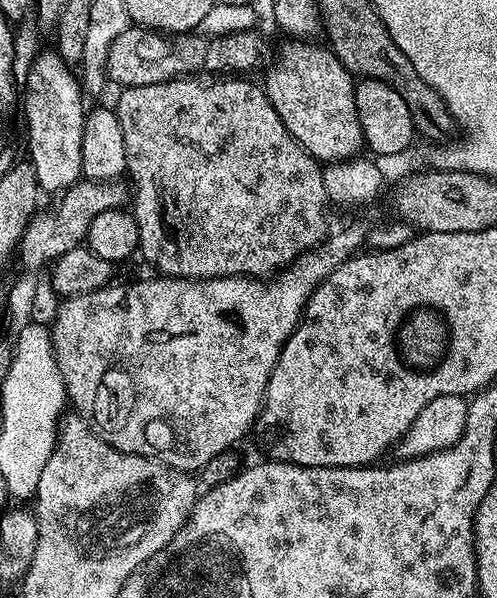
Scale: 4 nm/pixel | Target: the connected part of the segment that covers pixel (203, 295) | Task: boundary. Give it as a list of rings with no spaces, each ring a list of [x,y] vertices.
[[[350,221],[341,232],[333,231],[323,244],[319,244],[311,252],[304,252],[294,263],[275,273],[274,278],[219,276],[213,280],[173,280],[171,276],[157,275],[156,280],[136,280],[133,284],[113,282],[90,294],[78,294],[61,299],[57,316],[50,325],[50,331],[52,333],[52,349],[56,354],[64,391],[71,407],[73,404],[76,407],[75,411],[81,418],[88,421],[96,435],[119,452],[144,456],[147,460],[158,460],[170,468],[177,468],[179,472],[199,473],[216,454],[229,451],[236,446],[232,444],[238,443],[247,432],[249,435],[253,431],[256,416],[260,413],[260,405],[264,402],[264,391],[268,385],[268,379],[278,362],[278,354],[290,338],[290,334],[298,326],[300,317],[304,315],[304,307],[308,305],[308,299],[336,267],[345,264],[361,251],[367,241],[369,227],[369,221]]]

